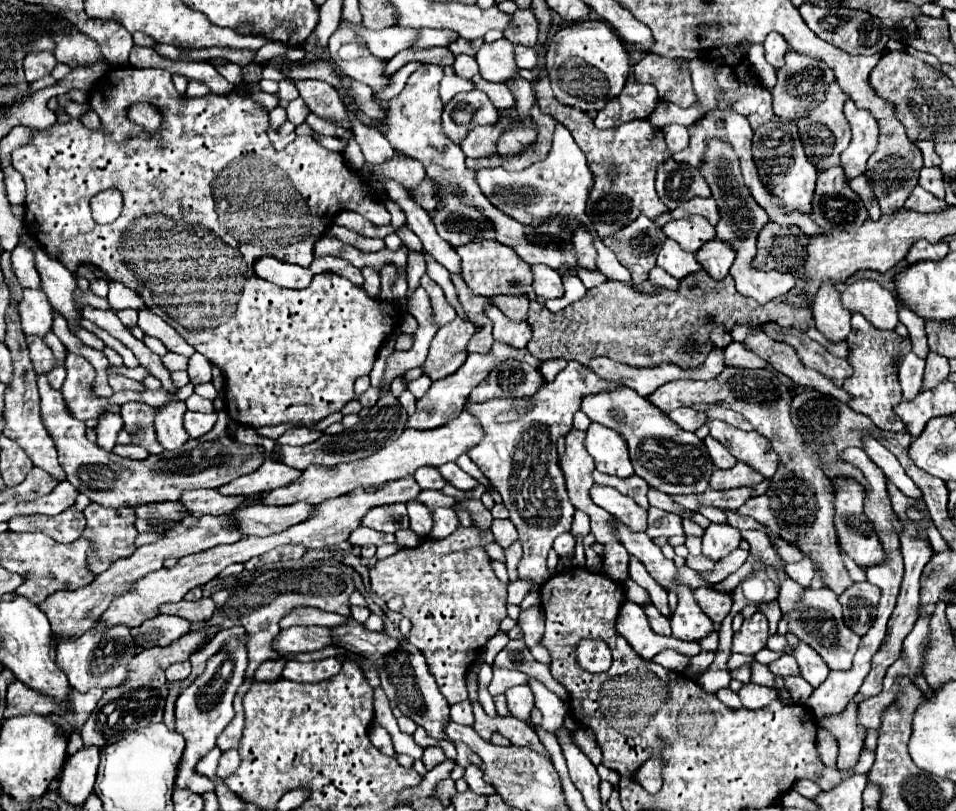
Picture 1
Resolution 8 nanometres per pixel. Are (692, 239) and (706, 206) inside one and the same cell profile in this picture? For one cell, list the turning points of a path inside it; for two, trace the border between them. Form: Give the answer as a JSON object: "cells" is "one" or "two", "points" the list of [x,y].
{"cells":"two","points":[[662,228],[670,221],[691,217],[692,215],[702,215],[702,217],[706,217],[715,226]]}

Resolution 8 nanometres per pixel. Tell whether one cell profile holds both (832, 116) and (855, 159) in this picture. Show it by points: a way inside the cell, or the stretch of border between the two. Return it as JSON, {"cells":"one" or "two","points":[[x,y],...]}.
{"cells":"two","points":[[841,166],[840,155],[842,151],[848,148],[851,141],[851,127],[843,112],[844,105],[849,98]]}

